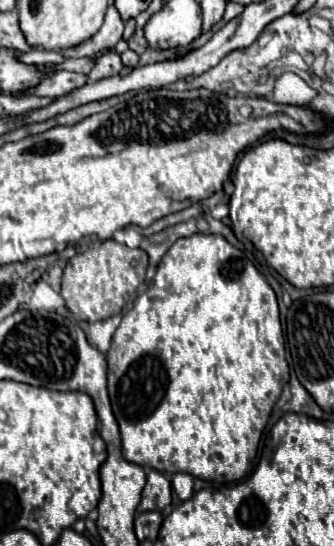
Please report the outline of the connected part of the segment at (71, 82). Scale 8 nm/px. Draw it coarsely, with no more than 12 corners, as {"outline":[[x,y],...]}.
{"outline":[[57,71],[23,95],[59,97],[87,83],[87,75]]}

